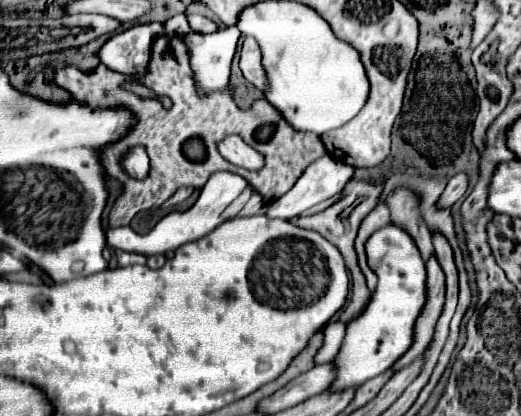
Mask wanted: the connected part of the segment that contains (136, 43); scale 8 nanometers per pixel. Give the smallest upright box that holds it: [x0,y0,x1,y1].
[99,23,165,77]

